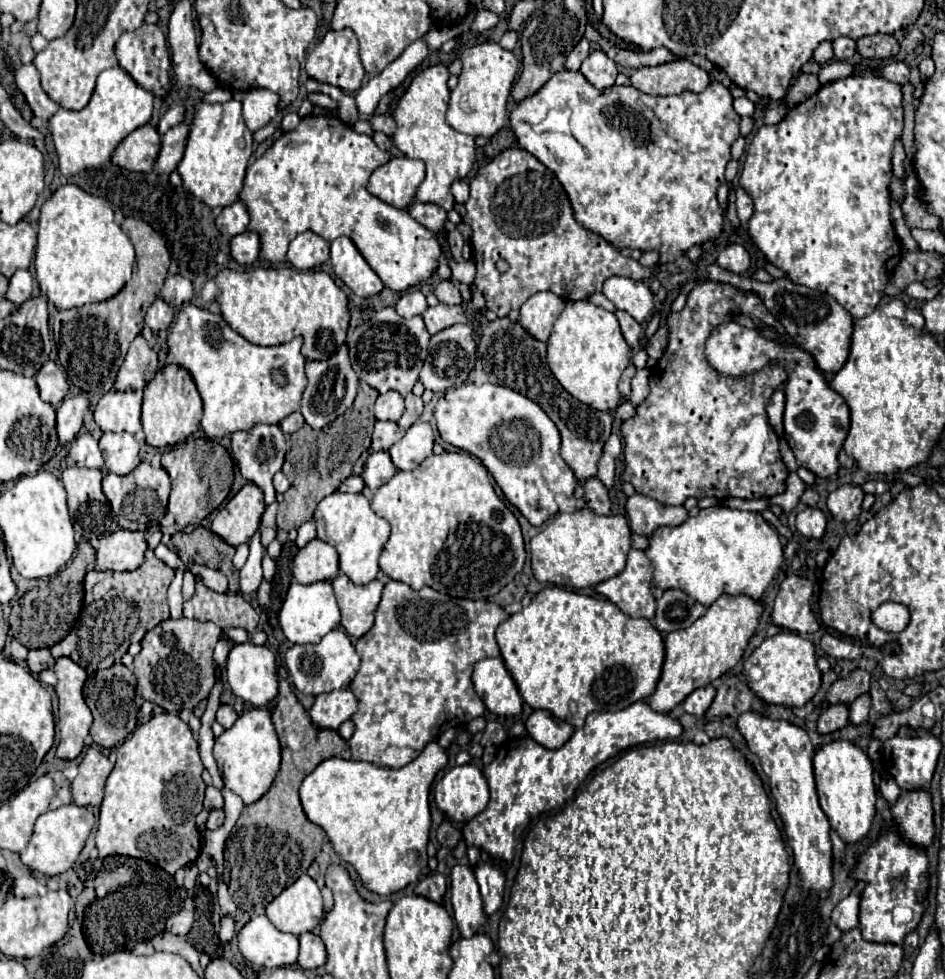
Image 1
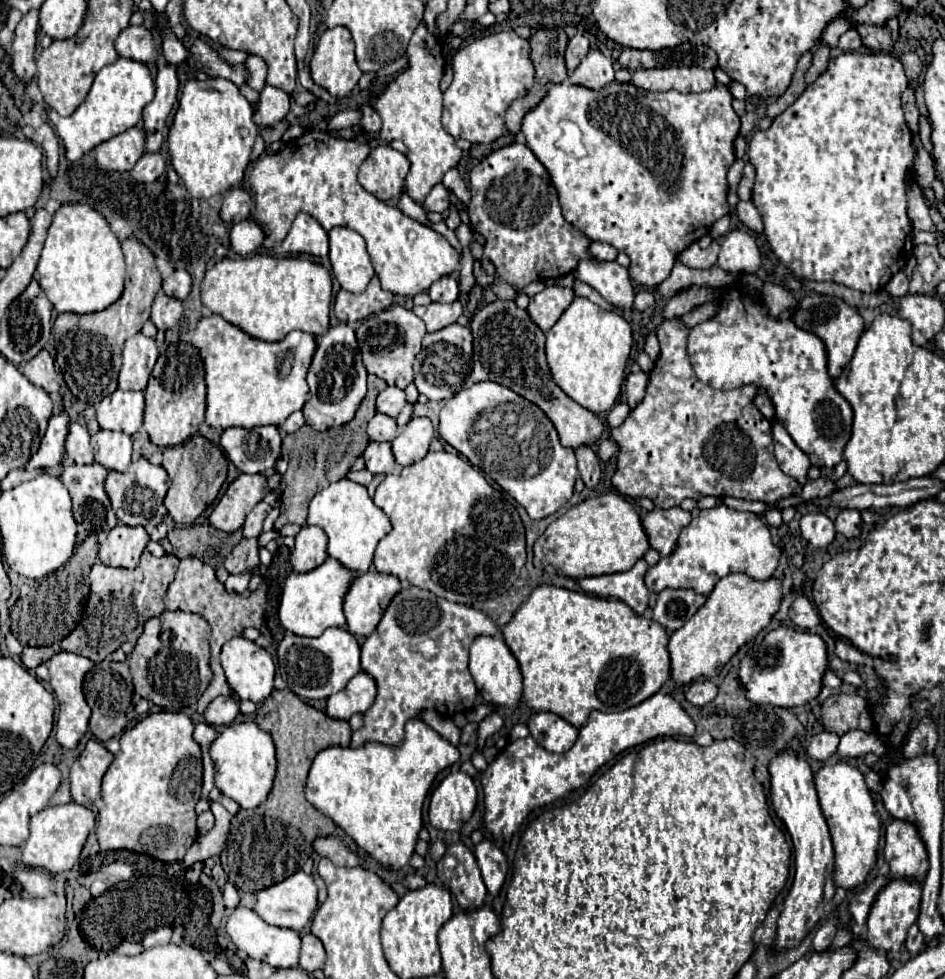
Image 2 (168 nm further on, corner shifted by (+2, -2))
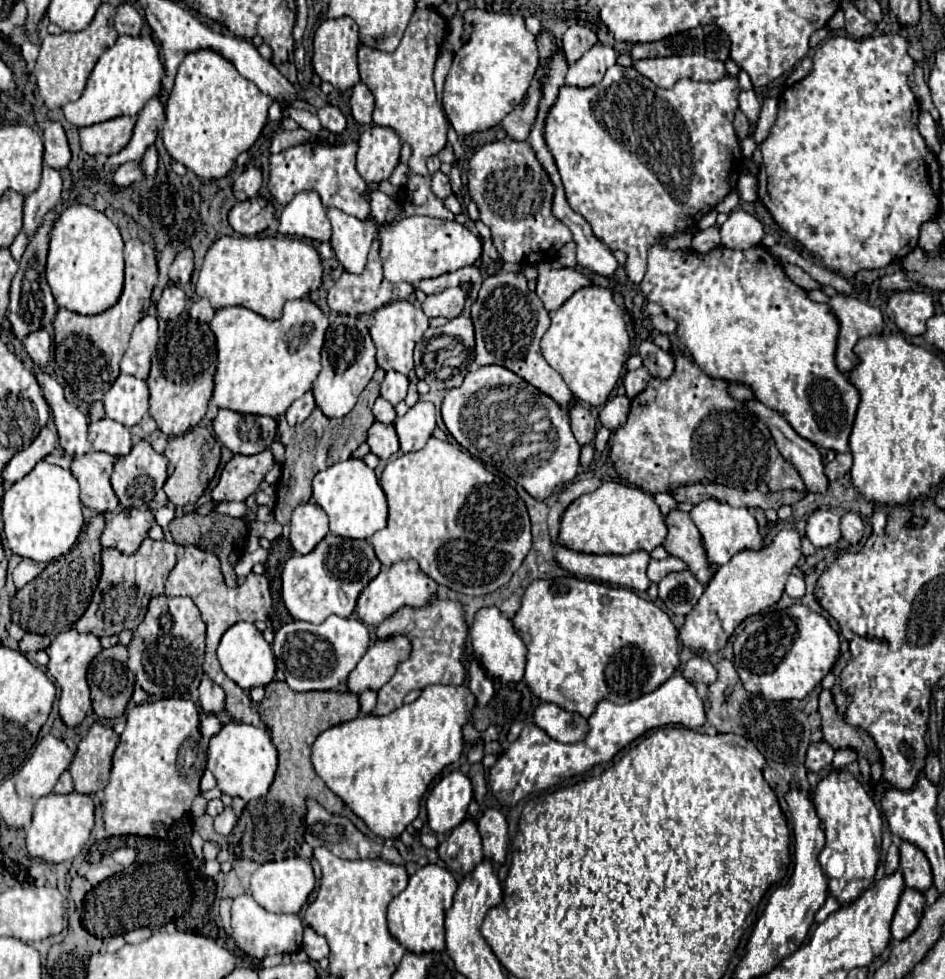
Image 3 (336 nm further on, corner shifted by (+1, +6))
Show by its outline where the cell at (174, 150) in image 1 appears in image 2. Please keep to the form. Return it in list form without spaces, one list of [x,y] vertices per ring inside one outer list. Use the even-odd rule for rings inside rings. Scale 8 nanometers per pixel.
[[[146,152],[130,172],[138,182],[154,182],[166,170],[166,158],[162,152]]]

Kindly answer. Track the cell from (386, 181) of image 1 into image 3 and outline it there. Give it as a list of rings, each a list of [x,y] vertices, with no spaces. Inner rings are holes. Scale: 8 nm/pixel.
[[[371,126],[359,136],[357,144],[357,172],[361,178],[367,184],[387,180],[399,162],[399,134],[387,126]]]

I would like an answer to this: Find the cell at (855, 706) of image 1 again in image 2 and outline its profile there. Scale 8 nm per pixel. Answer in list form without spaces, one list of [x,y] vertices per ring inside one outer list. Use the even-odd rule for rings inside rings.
[[[848,730],[842,738],[840,738],[840,746],[838,746],[838,754],[840,756],[864,756],[868,752],[874,754],[884,754],[886,746],[880,742],[880,738],[872,732],[862,732],[862,730]]]

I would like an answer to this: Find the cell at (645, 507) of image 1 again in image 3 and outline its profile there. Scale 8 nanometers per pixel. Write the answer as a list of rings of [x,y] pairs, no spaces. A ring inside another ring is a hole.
[[[671,510],[671,514],[665,518],[665,522],[669,528],[667,542],[663,544],[665,550],[671,556],[677,556],[683,562],[687,562],[689,572],[693,572],[693,576],[703,586],[707,586],[707,582],[711,580],[711,576],[715,574],[717,568],[707,560],[701,532],[697,530],[697,526],[693,524],[693,520],[689,518],[687,512]]]

